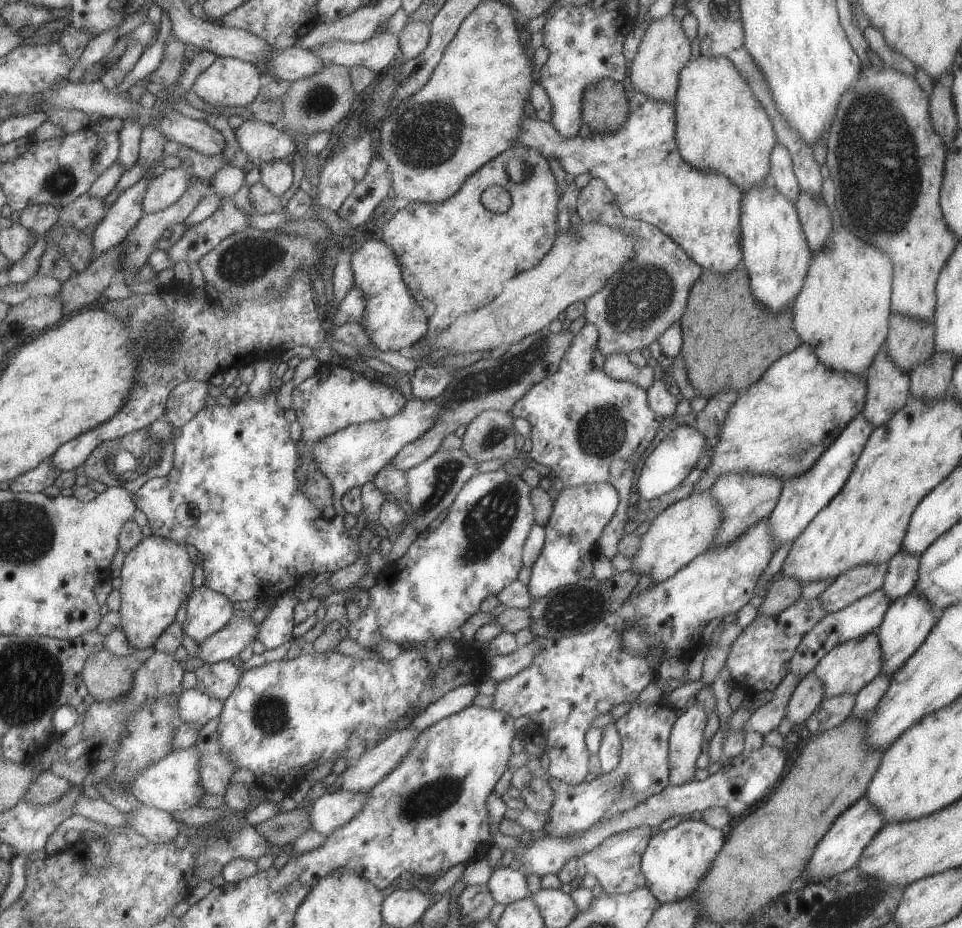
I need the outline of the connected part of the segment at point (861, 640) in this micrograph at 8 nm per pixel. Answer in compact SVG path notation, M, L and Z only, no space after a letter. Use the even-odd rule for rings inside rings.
M877 632L865 633L854 639L837 644L829 649L814 666L816 675L824 684L824 697L832 697L843 693L855 695L874 676L882 672L882 652Z

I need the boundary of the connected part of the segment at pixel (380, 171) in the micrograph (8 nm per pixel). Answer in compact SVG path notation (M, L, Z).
M377 156L370 160L363 178L354 184L349 196L338 206L336 215L352 227L362 229L378 202L391 194L389 167Z

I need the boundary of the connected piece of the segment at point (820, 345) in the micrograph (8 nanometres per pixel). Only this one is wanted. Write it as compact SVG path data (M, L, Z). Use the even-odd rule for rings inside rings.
M845 226L832 227L832 231L829 233L828 239L825 244L815 252L812 252L811 258L809 259L807 270L805 276L802 280L801 288L799 292L795 295L794 302L792 305L792 323L795 332L800 336L803 343L807 343L816 354L816 357L825 366L830 369L839 372L849 372L849 374L854 374L857 376L865 375L865 370L869 366L869 363L873 360L877 351L882 348L887 333L888 333L888 318L890 315L890 294L892 289L892 266L889 256L885 252L881 252L879 248L871 246L868 242L863 239L857 238L851 232L851 229L845 228Z

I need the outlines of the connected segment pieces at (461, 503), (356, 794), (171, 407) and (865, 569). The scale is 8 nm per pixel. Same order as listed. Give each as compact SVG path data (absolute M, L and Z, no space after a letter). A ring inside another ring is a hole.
M501 468L478 472L464 482L441 524L434 530L425 528L417 533L405 554L394 563L386 564L377 575L375 584L368 590L370 604L361 610L357 620L349 623L348 637L369 649L381 638L399 646L402 642L418 643L422 648L428 638L439 640L457 630L471 614L478 612L479 603L486 596L496 596L517 578L522 565L522 546L534 525L529 491L520 475L509 474Z
M327 791L310 806L311 828L328 835L347 824L364 807L367 791Z
M187 381L176 386L168 398L165 418L174 427L184 427L207 407L211 385L203 381Z
M886 563L864 564L844 570L817 598L828 613L841 610L881 588L887 567Z

